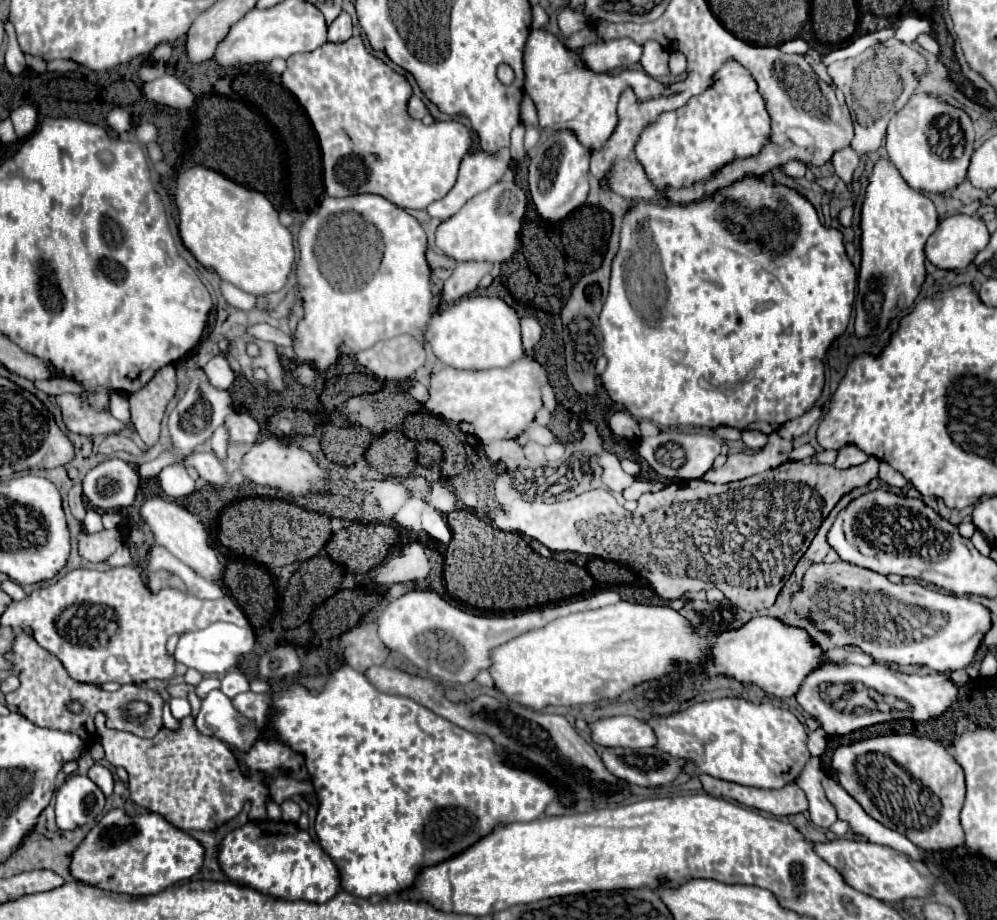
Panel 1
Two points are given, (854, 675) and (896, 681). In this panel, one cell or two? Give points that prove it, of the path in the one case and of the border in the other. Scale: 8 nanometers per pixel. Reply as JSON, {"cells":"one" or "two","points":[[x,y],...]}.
{"cells":"one","points":[[875,678]]}

